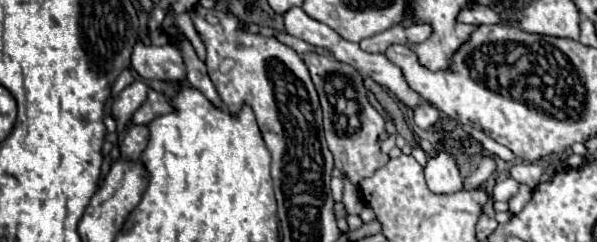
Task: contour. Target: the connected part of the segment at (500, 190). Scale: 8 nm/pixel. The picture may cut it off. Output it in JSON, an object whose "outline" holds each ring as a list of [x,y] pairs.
{"outline":[[[510,177],[496,183],[496,187],[492,191],[492,201],[508,201],[510,197],[514,197],[518,193],[518,187],[520,187],[520,183]]]}

